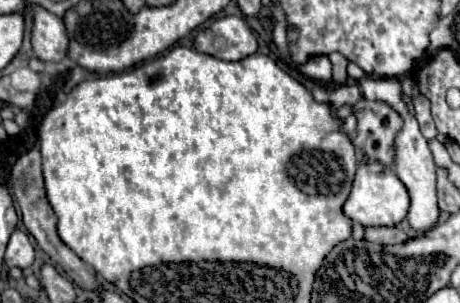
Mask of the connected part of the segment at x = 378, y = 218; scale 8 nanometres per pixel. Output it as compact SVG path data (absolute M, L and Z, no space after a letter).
M360 164L356 170L356 178L350 190L348 200L344 202L344 214L352 222L360 222L366 226L396 226L400 220L406 218L410 206L410 198L398 176L390 170L382 170L380 164Z

